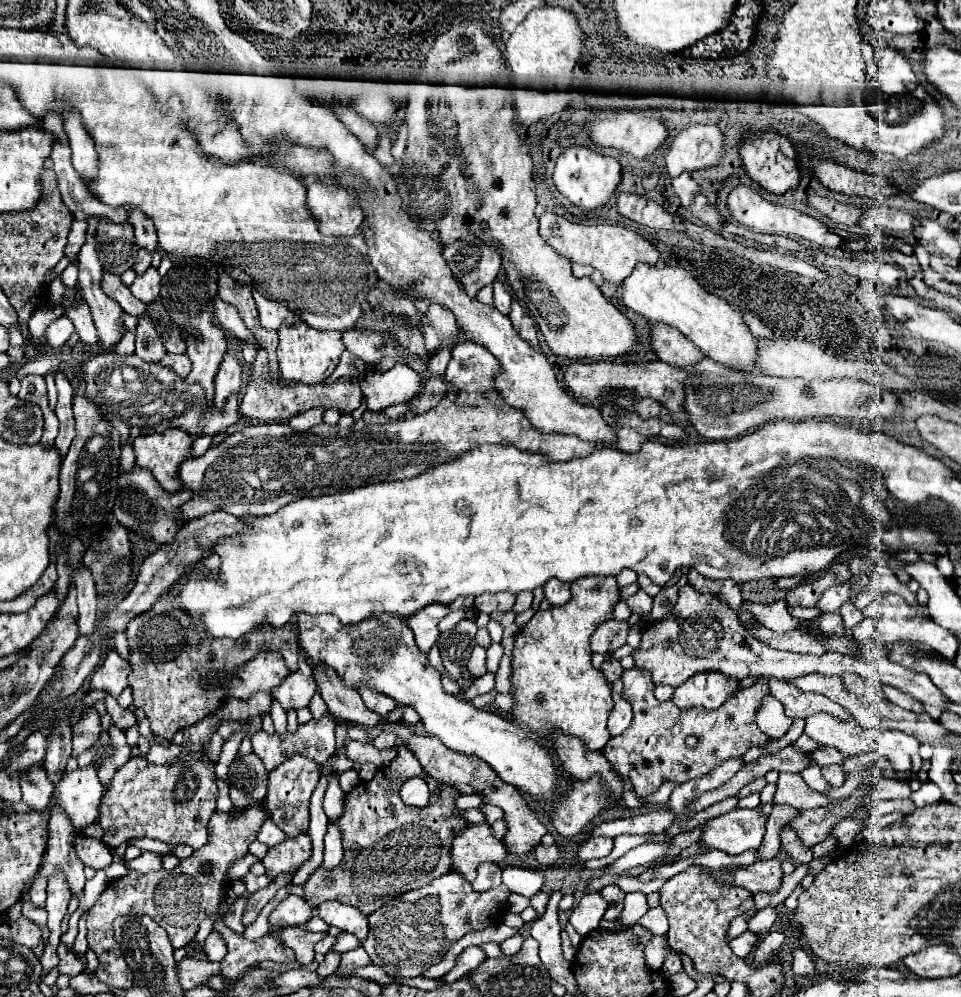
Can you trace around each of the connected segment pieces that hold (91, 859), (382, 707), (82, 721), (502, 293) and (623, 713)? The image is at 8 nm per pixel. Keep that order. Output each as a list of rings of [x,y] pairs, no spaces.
[[[77,836],[75,838],[75,852],[85,866],[91,866],[95,870],[109,866],[111,860],[113,860],[111,850],[101,840],[95,840],[95,838]]]
[[[361,684],[357,690],[361,692],[361,696],[363,696],[363,700],[365,700],[365,706],[367,706],[369,710],[381,714],[381,716],[389,714],[389,712],[397,706],[395,700],[391,700],[389,696],[383,696],[381,692],[375,692],[375,688],[371,688],[371,686],[363,686],[363,684]]]
[[[89,706],[73,726],[73,758],[91,748],[97,742],[99,732],[101,732],[99,714],[93,706]]]
[[[497,279],[493,282],[493,300],[495,307],[506,316],[509,316],[511,310],[512,296],[505,289],[504,285]]]
[[[621,680],[613,682],[613,702],[615,702],[615,706],[613,706],[613,710],[609,712],[609,724],[607,724],[611,736],[621,734],[621,732],[631,724],[631,718],[633,718],[631,704],[623,698],[623,692],[621,692],[621,690],[623,690]]]

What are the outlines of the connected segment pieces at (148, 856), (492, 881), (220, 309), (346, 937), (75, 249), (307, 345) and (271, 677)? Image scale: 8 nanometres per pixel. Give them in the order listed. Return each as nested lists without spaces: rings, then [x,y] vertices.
[[[141,852],[135,860],[125,860],[127,870],[137,870],[141,874],[147,874],[151,870],[161,870],[161,860],[153,852]]]
[[[481,864],[477,868],[477,880],[473,882],[475,890],[491,890],[501,886],[501,866],[497,864]]]
[[[217,298],[215,300],[215,318],[217,318],[219,326],[227,328],[241,342],[247,342],[259,350],[259,344],[255,344],[255,336],[251,336],[251,332],[247,332],[245,324],[243,324],[243,320],[239,320],[239,312],[233,304],[227,304],[221,298]]]
[[[341,934],[341,936],[337,938],[337,944],[333,946],[333,950],[337,950],[337,952],[347,952],[347,950],[355,950],[359,944],[361,944],[361,942],[357,942],[355,936],[351,936],[351,934]]]
[[[73,220],[71,231],[68,235],[68,243],[65,247],[65,254],[78,254],[81,246],[85,243],[86,230],[88,228],[85,220]]]
[[[303,322],[281,324],[281,328],[279,328],[279,346],[277,346],[279,374],[287,382],[319,384],[337,368],[343,350],[345,350],[345,346],[343,346],[343,340],[341,340],[339,332],[315,330],[309,324],[303,324]]]
[[[261,652],[227,680],[229,696],[247,700],[257,692],[271,692],[271,688],[279,688],[279,684],[283,684],[283,680],[291,674],[285,666],[287,664],[279,652]]]

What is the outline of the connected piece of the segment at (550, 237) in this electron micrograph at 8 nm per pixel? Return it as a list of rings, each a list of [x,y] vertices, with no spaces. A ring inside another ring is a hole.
[[[545,210],[539,216],[539,224],[539,234],[547,244],[551,244],[559,254],[567,256],[571,262],[591,264],[611,284],[619,284],[625,276],[629,276],[639,260],[647,264],[655,264],[659,260],[659,252],[651,242],[619,224],[575,224],[551,210]]]

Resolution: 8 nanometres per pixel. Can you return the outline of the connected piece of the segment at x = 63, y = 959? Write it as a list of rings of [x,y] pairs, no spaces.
[[[59,944],[57,948],[57,954],[59,954],[59,974],[67,974],[67,976],[77,976],[79,972],[85,970],[85,964],[79,960],[79,956],[75,956],[65,944]]]

